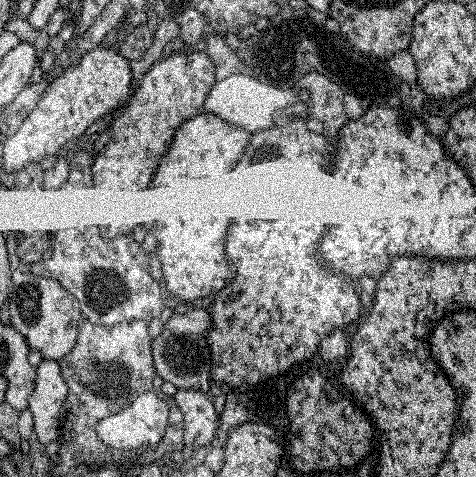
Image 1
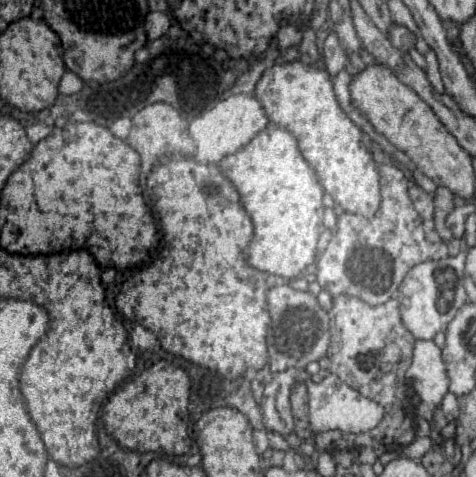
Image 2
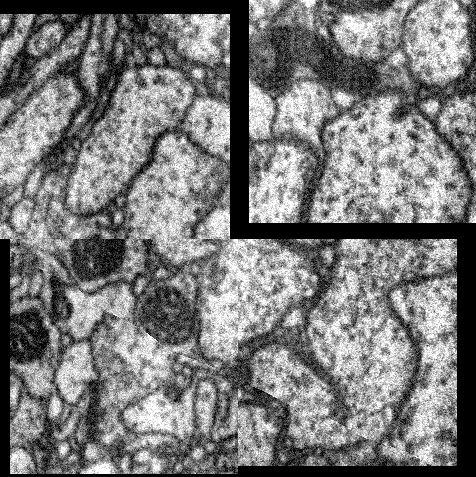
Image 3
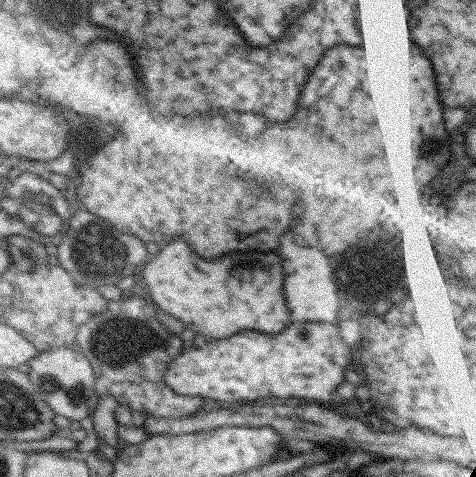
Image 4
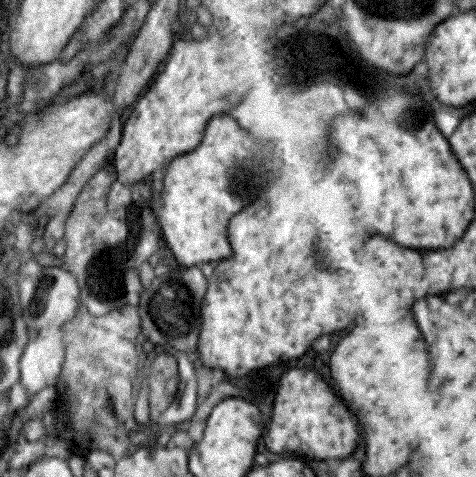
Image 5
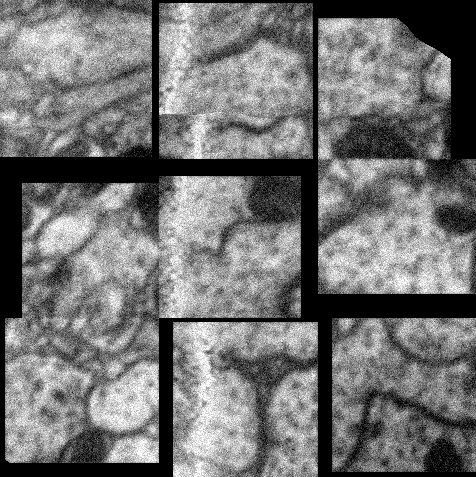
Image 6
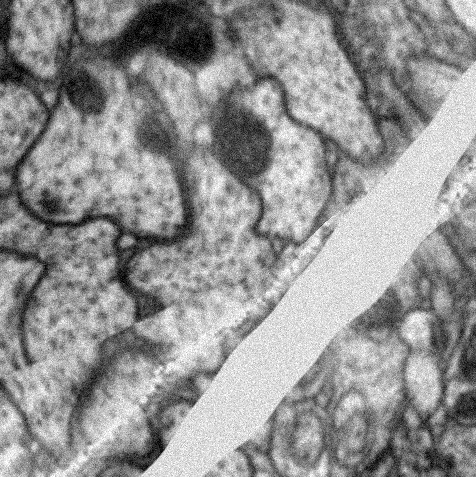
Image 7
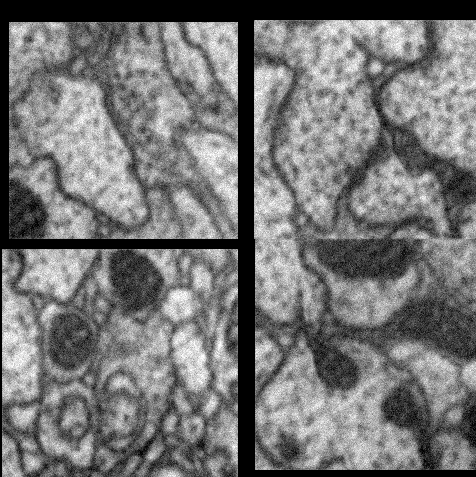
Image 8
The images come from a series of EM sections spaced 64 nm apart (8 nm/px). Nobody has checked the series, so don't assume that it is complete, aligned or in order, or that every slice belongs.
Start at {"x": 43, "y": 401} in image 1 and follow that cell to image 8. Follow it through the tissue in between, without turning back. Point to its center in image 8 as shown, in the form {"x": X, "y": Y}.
{"x": 189, "y": 357}

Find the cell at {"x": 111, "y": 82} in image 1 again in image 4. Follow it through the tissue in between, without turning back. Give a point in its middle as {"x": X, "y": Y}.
{"x": 167, "y": 462}

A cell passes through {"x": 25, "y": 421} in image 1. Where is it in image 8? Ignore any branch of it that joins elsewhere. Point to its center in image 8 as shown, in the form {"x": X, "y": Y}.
{"x": 208, "y": 404}

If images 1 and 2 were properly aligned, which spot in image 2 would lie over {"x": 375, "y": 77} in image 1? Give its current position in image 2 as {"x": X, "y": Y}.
{"x": 98, "y": 100}

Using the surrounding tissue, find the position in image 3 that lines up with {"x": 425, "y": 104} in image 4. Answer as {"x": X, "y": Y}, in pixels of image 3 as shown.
{"x": 426, "y": 139}

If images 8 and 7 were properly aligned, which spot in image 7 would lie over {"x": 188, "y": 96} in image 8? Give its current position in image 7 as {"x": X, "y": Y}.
{"x": 422, "y": 27}

